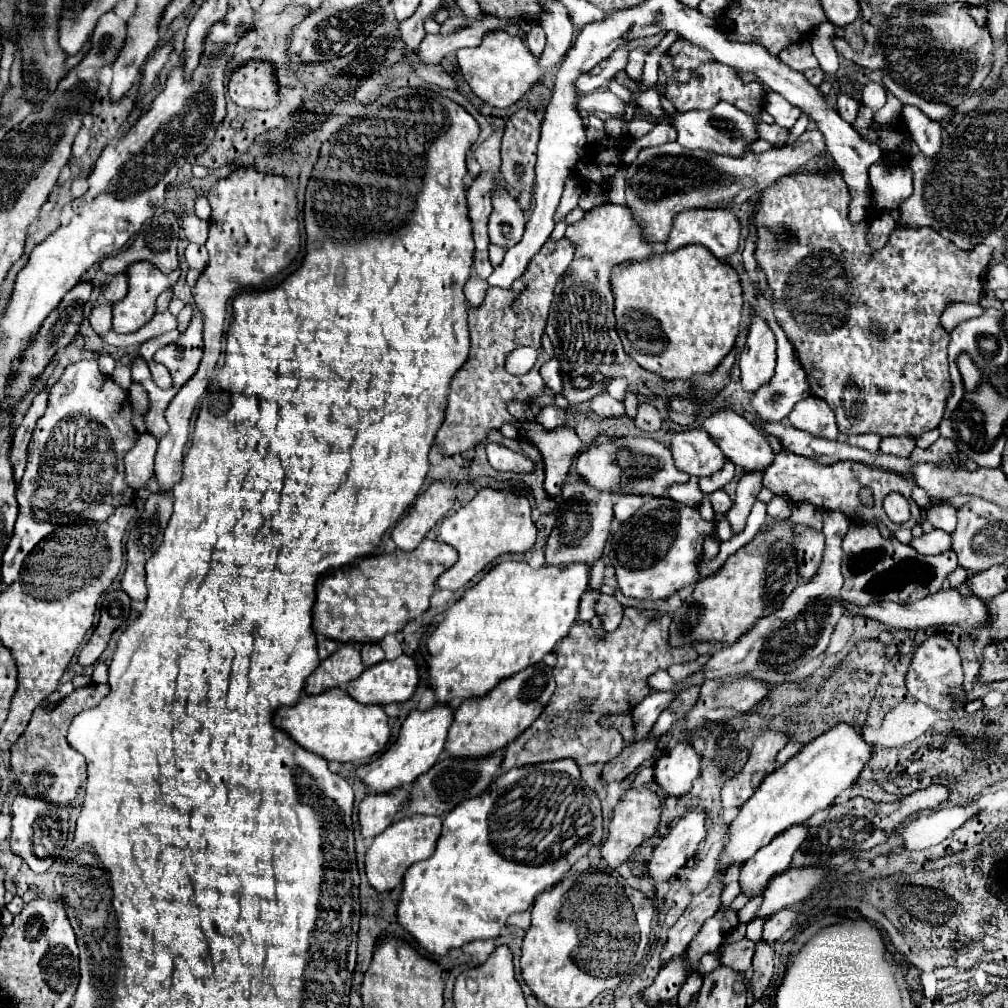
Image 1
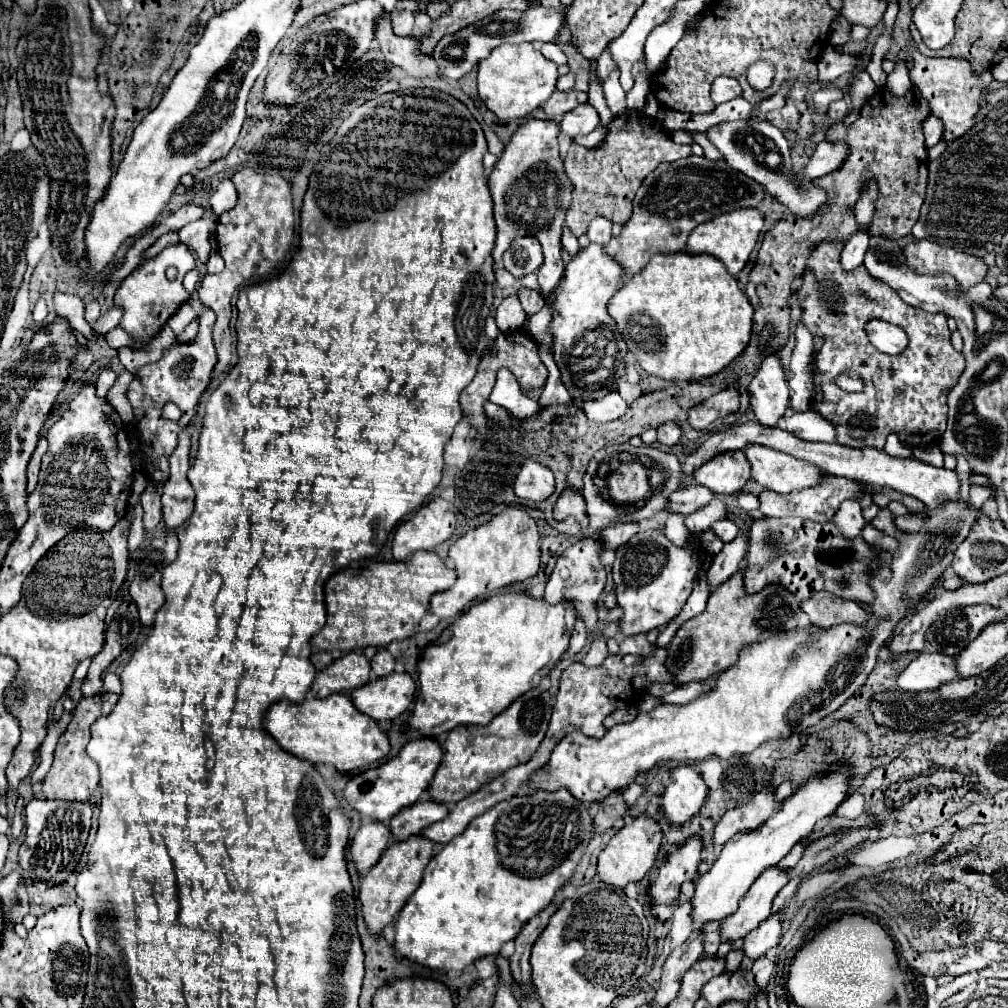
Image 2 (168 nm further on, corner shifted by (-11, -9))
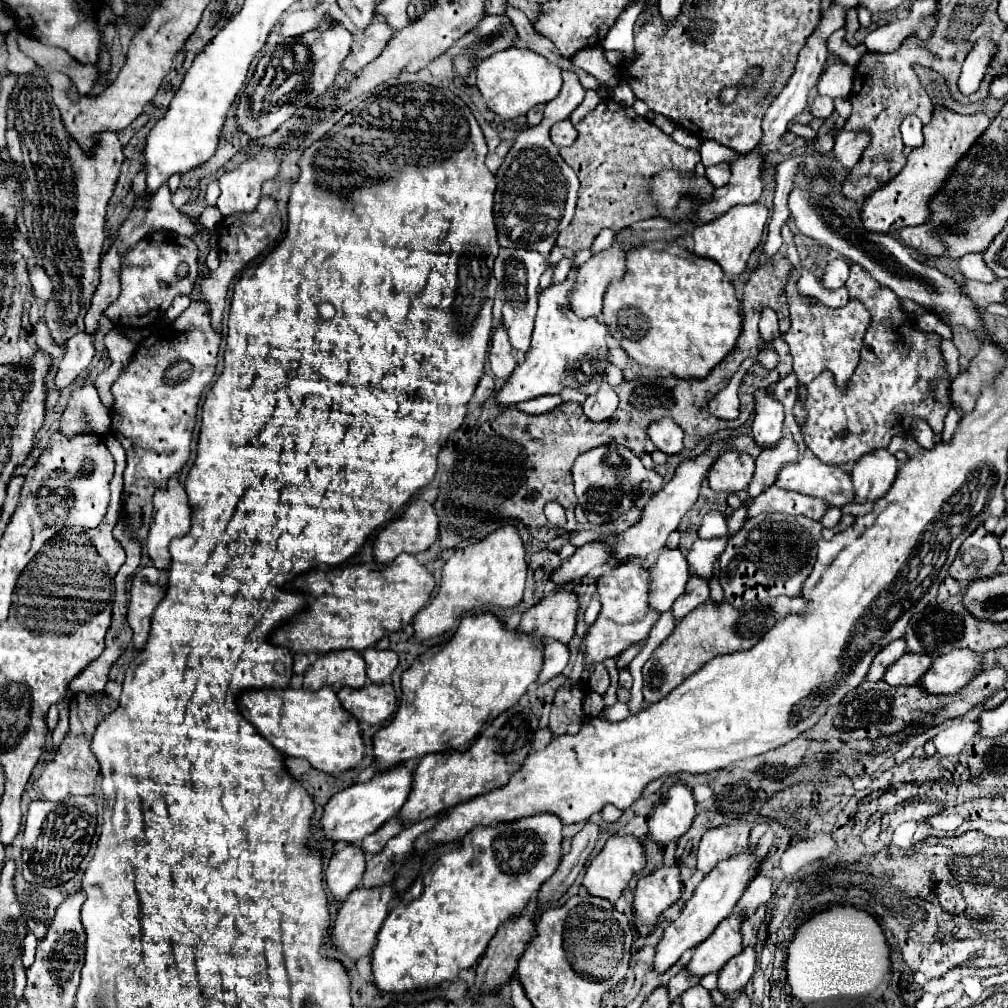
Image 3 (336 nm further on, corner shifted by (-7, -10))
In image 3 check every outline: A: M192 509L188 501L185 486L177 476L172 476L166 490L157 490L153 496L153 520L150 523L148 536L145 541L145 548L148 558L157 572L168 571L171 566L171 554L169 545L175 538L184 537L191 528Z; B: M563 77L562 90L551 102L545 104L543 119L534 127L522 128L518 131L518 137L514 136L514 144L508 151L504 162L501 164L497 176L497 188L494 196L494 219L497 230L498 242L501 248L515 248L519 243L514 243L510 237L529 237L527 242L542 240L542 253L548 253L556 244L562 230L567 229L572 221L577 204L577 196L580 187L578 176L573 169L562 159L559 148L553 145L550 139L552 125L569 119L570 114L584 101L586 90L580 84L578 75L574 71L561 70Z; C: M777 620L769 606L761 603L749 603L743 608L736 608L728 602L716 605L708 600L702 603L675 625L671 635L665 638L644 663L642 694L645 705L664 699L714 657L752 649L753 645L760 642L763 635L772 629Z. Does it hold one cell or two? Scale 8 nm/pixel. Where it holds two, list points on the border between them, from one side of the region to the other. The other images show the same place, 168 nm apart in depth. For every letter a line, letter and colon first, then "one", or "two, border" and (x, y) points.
A: one
B: one
C: one

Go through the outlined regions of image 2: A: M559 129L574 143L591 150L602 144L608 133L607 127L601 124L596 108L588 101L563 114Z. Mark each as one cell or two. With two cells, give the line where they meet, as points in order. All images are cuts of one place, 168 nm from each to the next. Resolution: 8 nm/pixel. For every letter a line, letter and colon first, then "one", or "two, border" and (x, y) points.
A: two, border (600, 124), (588, 133), (580, 133), (573, 139)

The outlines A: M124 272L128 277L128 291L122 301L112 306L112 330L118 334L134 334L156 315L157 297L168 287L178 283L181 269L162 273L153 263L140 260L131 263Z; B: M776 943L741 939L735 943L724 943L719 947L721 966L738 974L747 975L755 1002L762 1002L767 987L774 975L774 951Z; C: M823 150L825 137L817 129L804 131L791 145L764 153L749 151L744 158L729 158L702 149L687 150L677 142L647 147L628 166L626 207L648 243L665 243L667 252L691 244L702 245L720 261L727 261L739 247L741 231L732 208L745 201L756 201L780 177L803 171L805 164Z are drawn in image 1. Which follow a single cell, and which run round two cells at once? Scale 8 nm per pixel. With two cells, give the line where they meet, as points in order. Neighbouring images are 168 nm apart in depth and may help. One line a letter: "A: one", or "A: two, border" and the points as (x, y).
A: one
B: two, border (756, 944), (752, 954), (751, 968), (747, 975)
C: two, border (731, 208), (718, 206), (716, 208), (688, 208), (681, 210), (672, 219), (666, 242)

